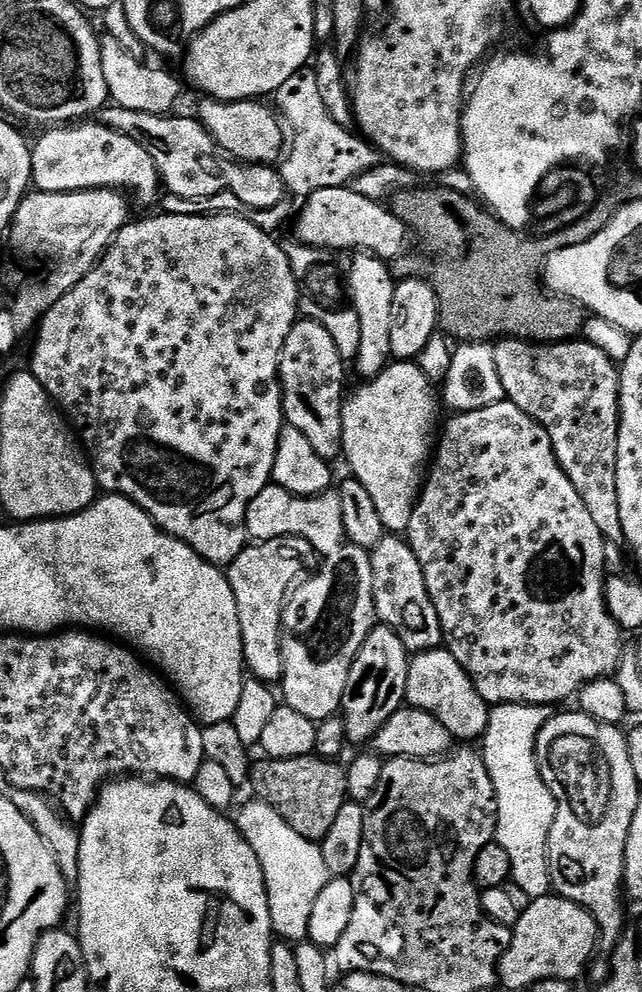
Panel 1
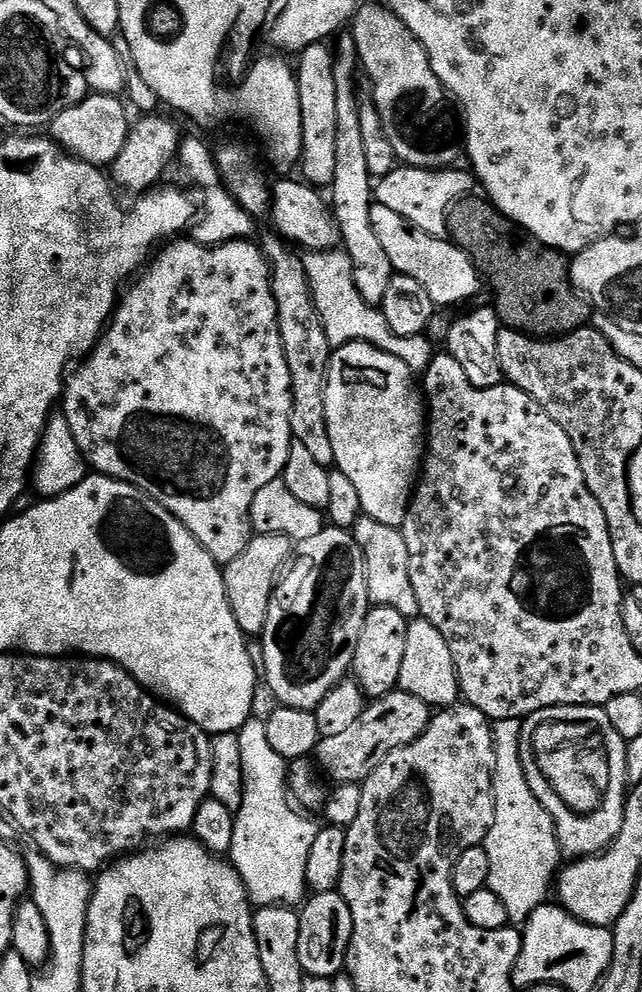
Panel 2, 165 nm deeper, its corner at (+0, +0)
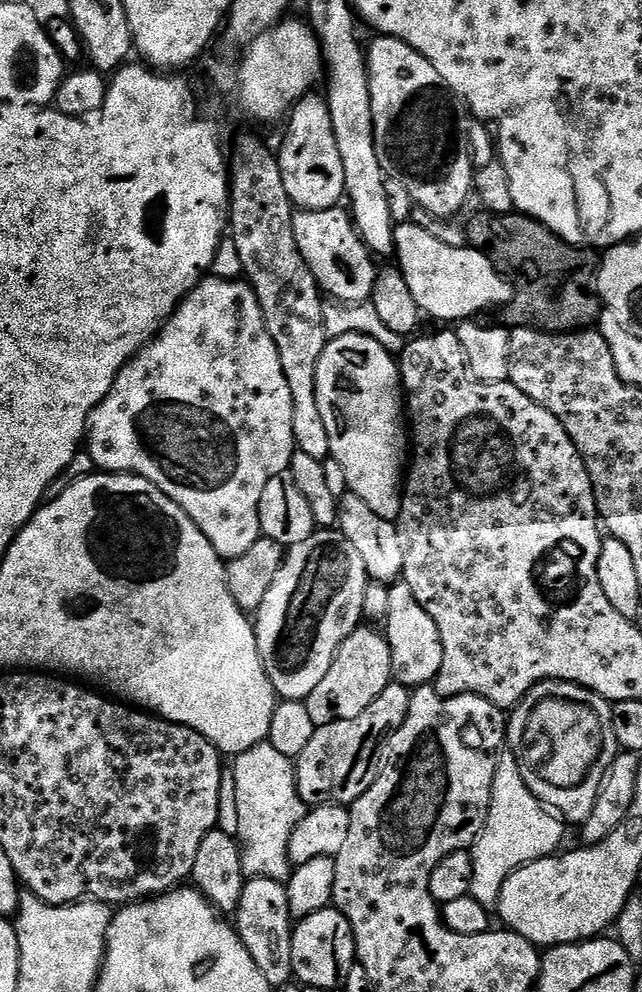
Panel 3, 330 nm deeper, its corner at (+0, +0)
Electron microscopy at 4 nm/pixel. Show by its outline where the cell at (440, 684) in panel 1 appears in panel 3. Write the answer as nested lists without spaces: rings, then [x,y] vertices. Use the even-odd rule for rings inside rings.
[[[393,583],[387,589],[386,599],[386,635],[392,655],[393,681],[403,684],[409,690],[431,685],[442,666],[442,638],[438,638],[438,626],[434,626],[434,618],[422,610],[418,598],[414,598],[414,590],[410,590],[406,583]]]

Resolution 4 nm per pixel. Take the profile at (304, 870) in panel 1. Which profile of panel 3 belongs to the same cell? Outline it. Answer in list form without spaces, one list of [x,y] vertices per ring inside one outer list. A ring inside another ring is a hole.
[[[270,743],[256,744],[250,750],[246,750],[241,756],[235,757],[230,771],[234,776],[237,786],[238,802],[238,840],[242,845],[240,861],[245,877],[261,876],[262,878],[274,878],[281,882],[287,881],[294,865],[288,858],[288,843],[290,834],[294,834],[294,826],[304,816],[306,805],[298,794],[296,786],[296,766],[293,757],[274,750]]]

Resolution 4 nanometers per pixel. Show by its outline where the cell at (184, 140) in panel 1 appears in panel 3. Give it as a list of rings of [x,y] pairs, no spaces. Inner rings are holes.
[[[343,207],[313,212],[297,211],[292,217],[292,229],[298,250],[306,266],[310,266],[316,284],[325,297],[342,304],[363,304],[371,301],[376,285],[377,261],[360,241],[356,225]]]

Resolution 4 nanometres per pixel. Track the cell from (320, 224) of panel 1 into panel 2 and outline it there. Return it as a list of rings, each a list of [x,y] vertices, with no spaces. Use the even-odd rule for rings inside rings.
[[[377,202],[372,206],[372,221],[374,234],[382,241],[382,250],[390,258],[393,269],[399,275],[414,278],[430,294],[433,305],[460,304],[468,300],[476,291],[482,288],[482,277],[476,271],[476,265],[468,257],[468,253],[456,247],[451,239],[440,239],[424,233],[418,228],[413,228],[406,218],[396,214],[389,207]]]

